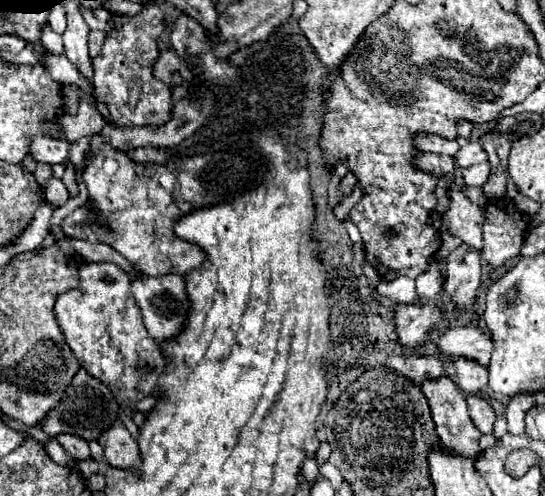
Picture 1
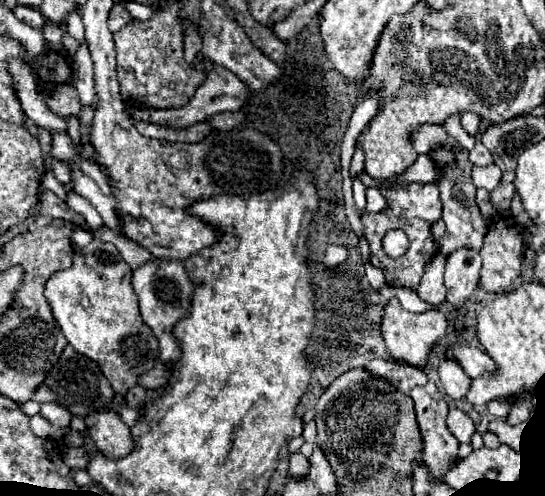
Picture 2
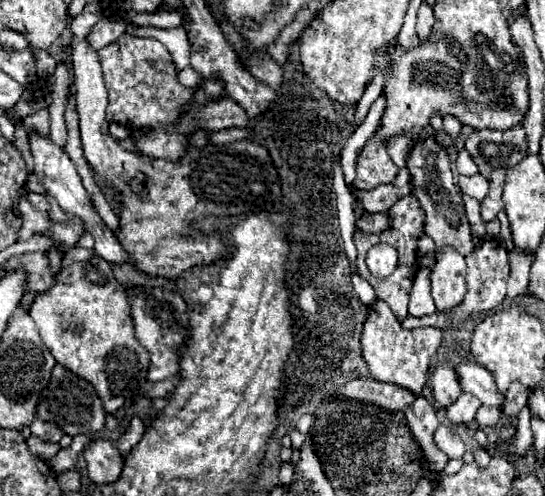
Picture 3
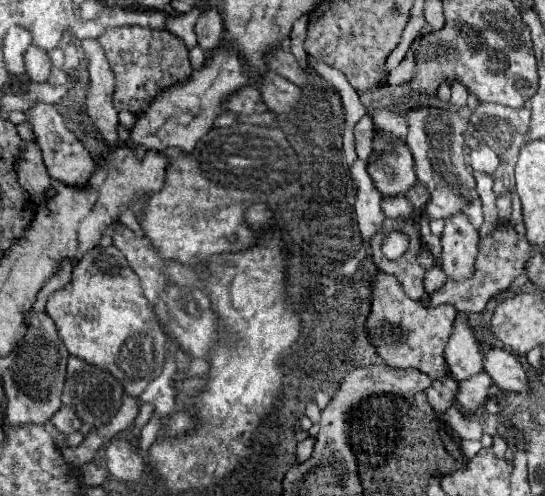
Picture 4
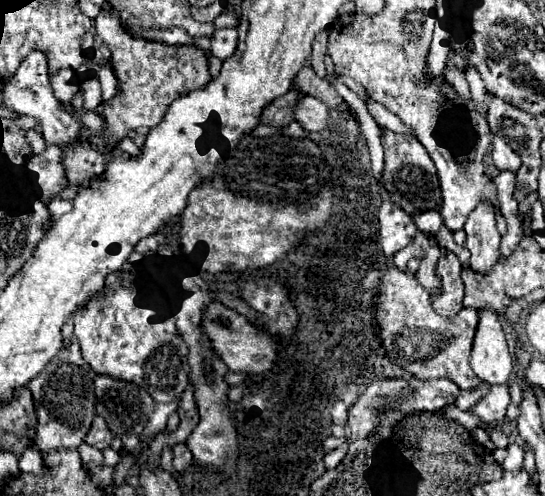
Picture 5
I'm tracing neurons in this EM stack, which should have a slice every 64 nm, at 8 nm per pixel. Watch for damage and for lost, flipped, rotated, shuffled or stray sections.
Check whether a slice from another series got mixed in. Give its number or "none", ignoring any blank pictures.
none

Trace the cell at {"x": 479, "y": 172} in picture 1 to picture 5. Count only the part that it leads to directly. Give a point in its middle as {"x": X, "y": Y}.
{"x": 504, "y": 159}

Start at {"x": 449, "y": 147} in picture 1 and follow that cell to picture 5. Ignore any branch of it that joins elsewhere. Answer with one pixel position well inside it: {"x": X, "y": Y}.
{"x": 380, "y": 115}

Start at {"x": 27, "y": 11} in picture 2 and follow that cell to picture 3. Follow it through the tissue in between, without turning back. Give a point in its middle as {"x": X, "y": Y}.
{"x": 13, "y": 40}

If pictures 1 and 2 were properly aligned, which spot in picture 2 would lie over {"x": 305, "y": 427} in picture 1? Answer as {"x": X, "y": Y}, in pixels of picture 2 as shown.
{"x": 293, "y": 413}

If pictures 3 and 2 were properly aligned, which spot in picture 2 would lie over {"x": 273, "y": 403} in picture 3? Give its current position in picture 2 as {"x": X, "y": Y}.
{"x": 284, "y": 387}

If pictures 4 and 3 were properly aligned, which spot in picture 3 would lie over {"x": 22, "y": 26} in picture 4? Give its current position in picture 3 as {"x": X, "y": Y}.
{"x": 15, "y": 35}

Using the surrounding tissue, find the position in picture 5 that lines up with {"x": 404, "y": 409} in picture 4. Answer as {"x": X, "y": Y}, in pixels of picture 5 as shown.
{"x": 431, "y": 417}

